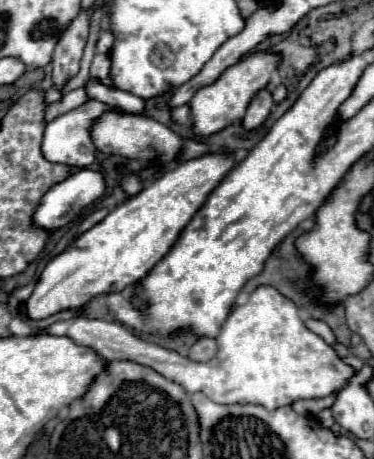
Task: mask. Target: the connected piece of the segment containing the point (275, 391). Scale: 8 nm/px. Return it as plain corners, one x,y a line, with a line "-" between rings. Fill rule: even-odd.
267,285
257,287
245,305
237,305
231,311
221,325
221,333
215,337
217,353
207,363
195,363
187,357
181,357
177,351
143,341
115,321
73,317
33,333
69,337
77,345
93,349
105,361
127,359
147,365
163,377
179,383
185,391
201,391
215,403
253,403
263,405
265,409
279,409
299,399
315,399
339,393
357,373
337,355
331,345
305,327
299,317
299,309
291,299

